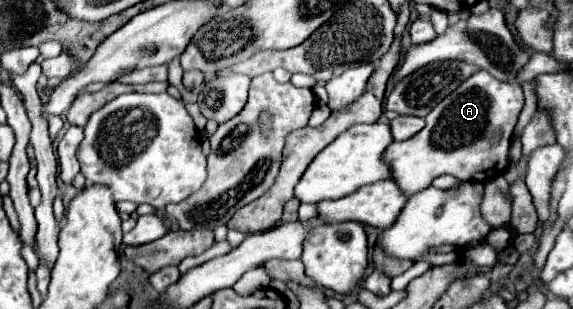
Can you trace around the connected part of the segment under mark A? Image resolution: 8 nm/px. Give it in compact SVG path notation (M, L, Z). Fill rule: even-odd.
M488 71L474 73L456 91L426 115L426 127L414 137L392 143L386 149L384 159L392 165L392 179L406 193L426 189L432 179L448 173L460 181L486 181L508 167L508 149L518 115L524 107L522 87L518 83L504 83L492 77ZM496 131L502 131L498 143L492 143Z

